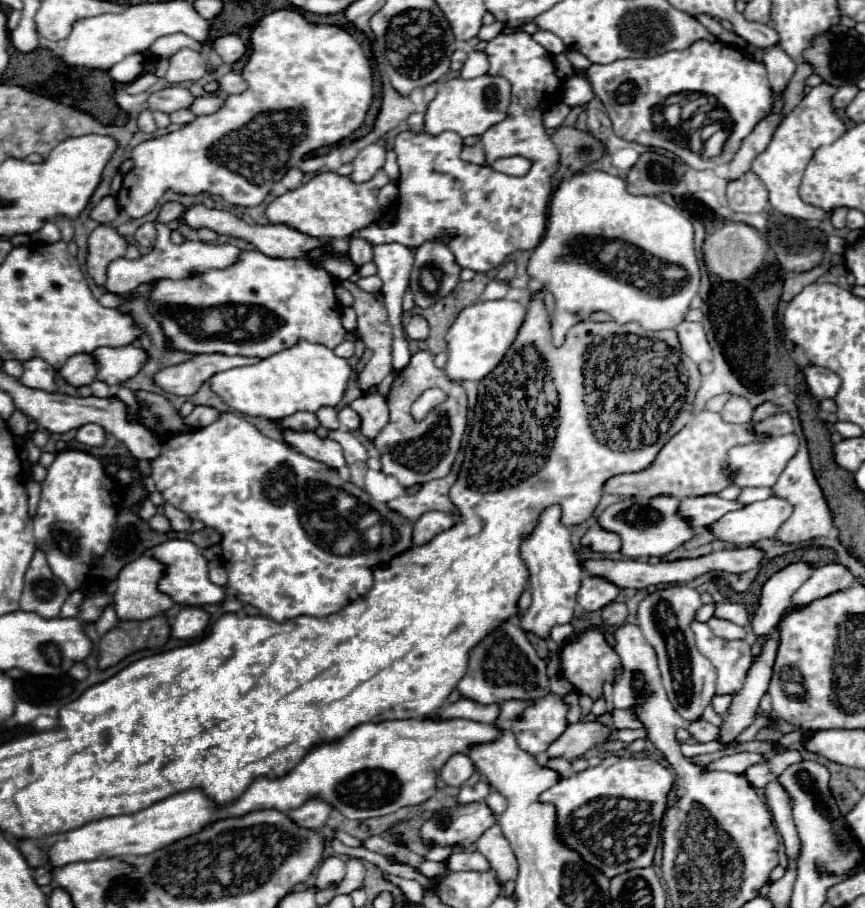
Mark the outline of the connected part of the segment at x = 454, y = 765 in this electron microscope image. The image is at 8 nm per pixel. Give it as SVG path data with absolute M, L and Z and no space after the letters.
M454 754L448 758L448 762L442 766L440 776L448 786L462 786L472 774L474 774L474 764L466 754Z

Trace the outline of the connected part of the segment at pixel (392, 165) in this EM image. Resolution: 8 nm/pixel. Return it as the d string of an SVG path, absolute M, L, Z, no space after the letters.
M390 150L388 154L386 154L386 162L384 162L384 168L382 168L388 176L390 176L390 180L396 184L398 182L398 178L400 178L400 168L398 168L398 162L396 162L396 154L394 154L394 150Z

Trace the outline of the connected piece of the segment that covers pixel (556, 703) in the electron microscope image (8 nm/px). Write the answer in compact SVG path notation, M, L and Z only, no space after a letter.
M548 694L544 700L536 700L534 706L526 708L522 716L510 720L508 728L514 732L522 750L540 756L566 730L566 712L568 706L562 698L558 694Z

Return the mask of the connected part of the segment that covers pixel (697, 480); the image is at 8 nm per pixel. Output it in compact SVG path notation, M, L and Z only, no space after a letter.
M702 410L696 416L696 422L688 422L678 434L674 434L664 448L658 452L656 460L650 468L642 472L618 474L606 480L604 492L618 494L618 496L674 496L674 498L688 498L688 496L706 496L718 494L722 488L730 484L730 478L722 474L726 452L732 446L748 444L754 440L764 440L766 436L758 436L748 432L746 424L726 424L718 414Z

